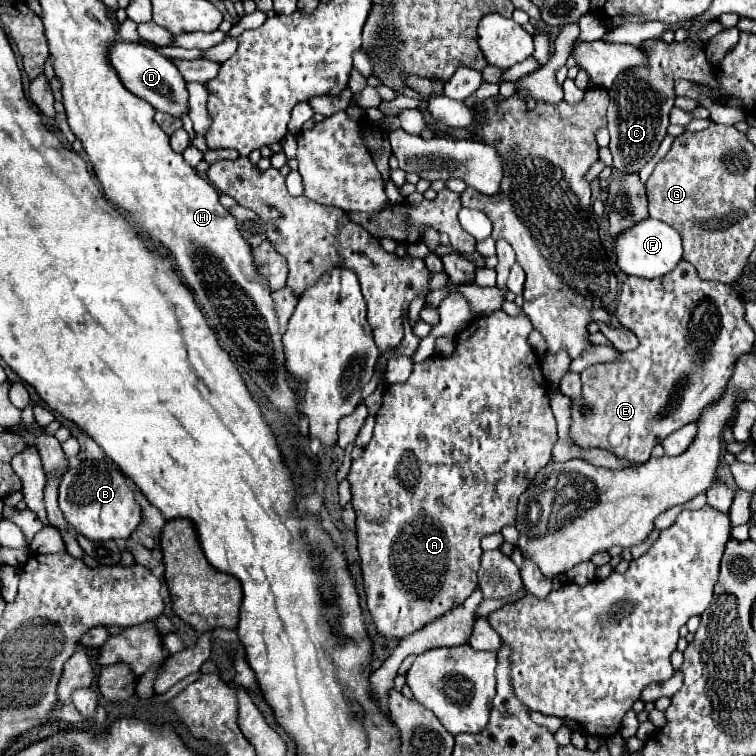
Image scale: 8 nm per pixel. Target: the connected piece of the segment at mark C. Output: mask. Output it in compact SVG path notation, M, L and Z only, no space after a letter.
M646 40L640 46L648 58L646 66L624 70L616 76L610 92L608 106L608 132L610 132L610 152L614 158L614 168L620 172L638 172L646 162L652 160L660 142L666 136L668 114L674 106L674 80L690 80L698 84L714 84L712 68L706 60L703 46L692 44L690 40L666 44L664 40Z

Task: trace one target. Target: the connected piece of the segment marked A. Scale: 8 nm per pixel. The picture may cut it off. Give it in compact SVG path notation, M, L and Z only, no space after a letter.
M496 310L490 316L478 316L466 330L460 332L460 340L456 342L456 350L450 358L426 358L424 362L414 366L412 376L402 384L390 384L384 392L382 406L376 414L376 426L372 440L352 462L348 472L348 480L352 486L352 502L358 514L356 518L356 534L358 534L358 552L360 552L360 568L364 576L366 588L366 604L376 624L378 634L386 638L402 640L412 632L432 624L434 620L442 618L446 612L462 606L464 600L478 588L476 572L480 566L480 540L488 534L500 532L506 524L514 524L516 520L516 502L518 496L528 488L532 476L542 470L552 458L552 446L556 442L556 420L550 408L548 398L548 384L540 370L540 360L534 354L528 338L534 326L526 314L510 316L504 310Z

